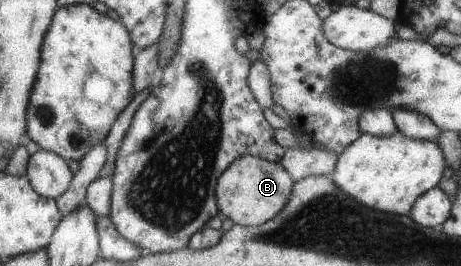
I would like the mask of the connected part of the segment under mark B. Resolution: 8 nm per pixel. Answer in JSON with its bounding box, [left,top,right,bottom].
[216,155,294,226]

